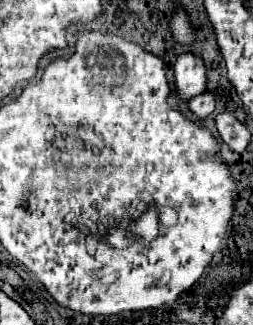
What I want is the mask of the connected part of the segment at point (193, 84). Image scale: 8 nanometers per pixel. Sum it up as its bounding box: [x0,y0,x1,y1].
[174,53,206,99]

